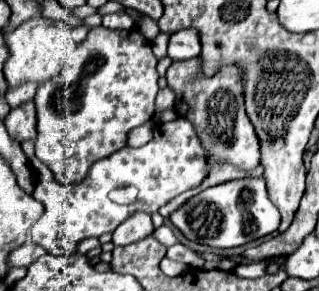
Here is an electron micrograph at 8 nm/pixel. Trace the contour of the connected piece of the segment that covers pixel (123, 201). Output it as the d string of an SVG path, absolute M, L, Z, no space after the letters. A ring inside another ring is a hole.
M186 118L158 124L154 128L154 138L148 144L140 148L124 146L124 150L96 162L80 186L60 186L60 182L52 178L52 172L38 158L30 158L30 164L36 172L32 196L44 204L44 214L32 226L30 238L54 256L76 254L76 246L84 238L114 232L118 224L134 212L158 212L160 206L168 204L178 194L200 186L208 176L208 162L202 142ZM124 188L136 188L136 194L120 196L124 194Z

